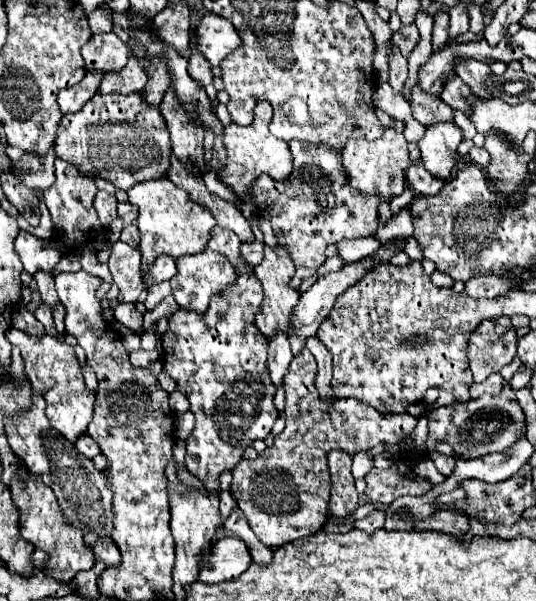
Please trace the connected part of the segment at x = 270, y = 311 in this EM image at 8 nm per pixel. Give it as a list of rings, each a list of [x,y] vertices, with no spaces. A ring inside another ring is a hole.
[[[265,248],[265,258],[263,262],[255,268],[255,274],[257,278],[261,280],[263,284],[263,292],[265,292],[265,300],[263,300],[263,306],[261,306],[261,314],[257,314],[255,318],[255,324],[259,328],[259,332],[267,338],[267,340],[273,340],[277,336],[277,332],[283,332],[285,336],[291,334],[291,316],[293,316],[293,308],[295,304],[299,302],[299,292],[293,290],[289,286],[289,280],[293,278],[295,274],[295,266],[289,258],[289,254],[283,250],[283,248],[277,248],[277,250],[271,250],[271,248]]]

